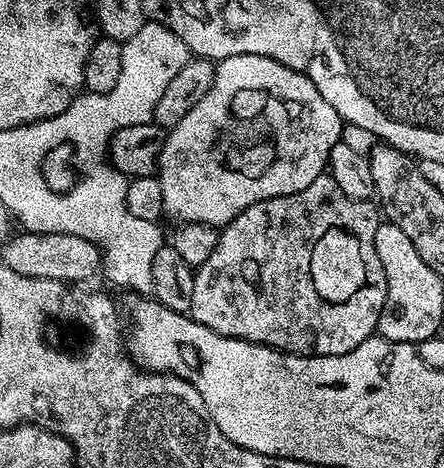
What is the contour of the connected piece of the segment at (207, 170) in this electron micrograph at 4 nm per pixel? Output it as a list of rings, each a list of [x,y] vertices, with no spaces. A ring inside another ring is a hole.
[[[259,54],[223,58],[215,65],[212,88],[163,137],[156,177],[164,194],[164,211],[178,224],[203,222],[219,228],[227,226],[252,204],[295,194],[308,188],[312,180],[323,177],[332,148],[343,141],[342,129],[342,117],[320,96],[307,74]]]

